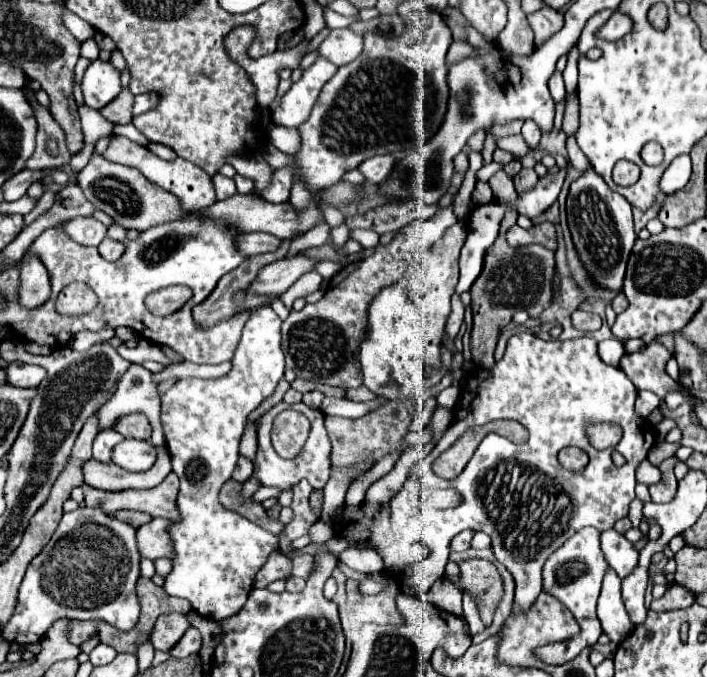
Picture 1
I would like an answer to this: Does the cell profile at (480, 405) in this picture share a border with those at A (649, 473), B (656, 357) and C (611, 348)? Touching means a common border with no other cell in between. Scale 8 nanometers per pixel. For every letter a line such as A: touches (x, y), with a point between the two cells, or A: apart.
A: touches (636, 468)
B: touches (629, 378)
C: touches (602, 359)

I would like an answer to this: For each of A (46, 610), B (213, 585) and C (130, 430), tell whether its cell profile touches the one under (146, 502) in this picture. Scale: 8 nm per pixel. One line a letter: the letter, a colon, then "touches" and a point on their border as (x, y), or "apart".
A: touches (98, 507)
B: touches (176, 498)
C: apart

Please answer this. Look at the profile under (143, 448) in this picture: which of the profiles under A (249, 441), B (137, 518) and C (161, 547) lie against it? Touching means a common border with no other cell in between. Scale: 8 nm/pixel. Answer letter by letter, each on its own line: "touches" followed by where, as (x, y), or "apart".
A: apart
B: apart
C: apart

